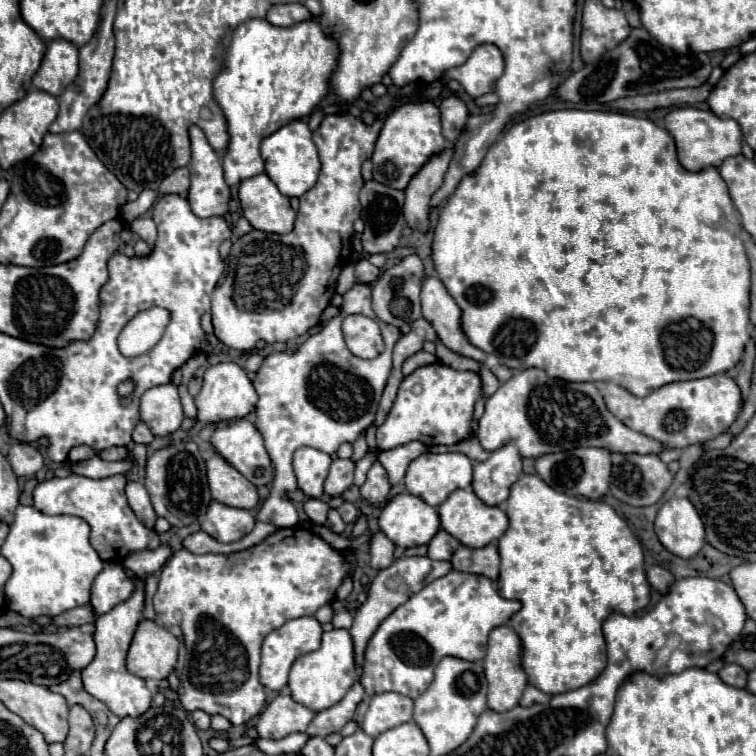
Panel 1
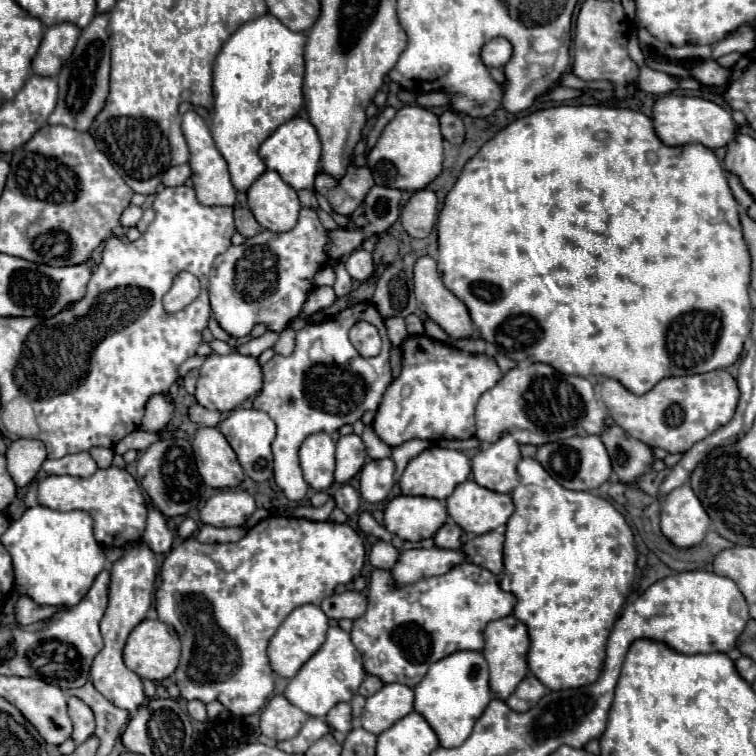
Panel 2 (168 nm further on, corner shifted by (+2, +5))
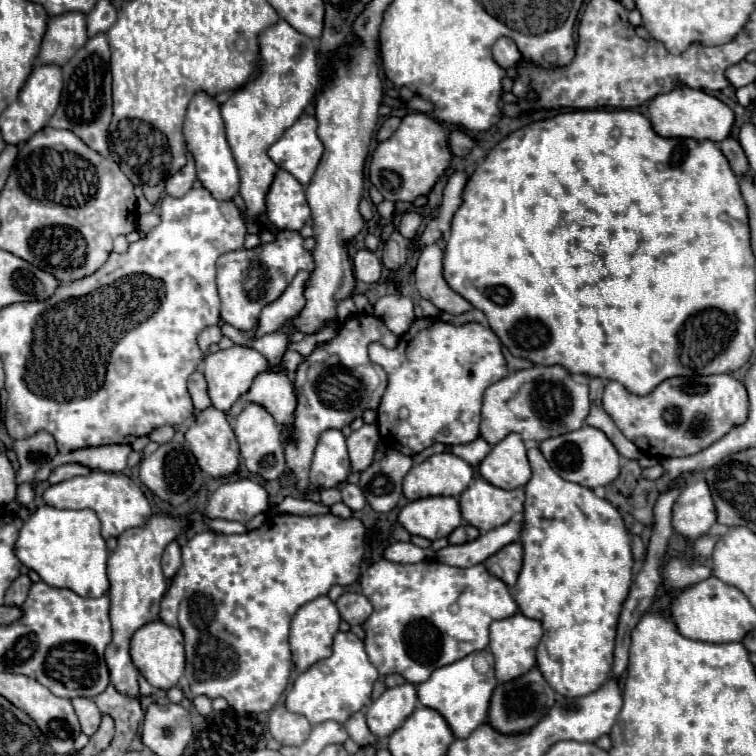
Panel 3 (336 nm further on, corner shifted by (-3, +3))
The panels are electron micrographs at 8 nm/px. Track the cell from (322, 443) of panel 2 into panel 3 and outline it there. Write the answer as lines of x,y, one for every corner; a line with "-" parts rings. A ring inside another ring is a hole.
326,430
316,446
310,484
314,488
334,488
342,484
350,474
350,458
346,450
346,438
340,430

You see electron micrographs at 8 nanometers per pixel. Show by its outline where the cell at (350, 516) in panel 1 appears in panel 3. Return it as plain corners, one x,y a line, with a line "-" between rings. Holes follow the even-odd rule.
342,484
340,486
342,492
342,502
350,508
350,510
362,510
362,506
366,504
366,498
362,496
362,490
356,484

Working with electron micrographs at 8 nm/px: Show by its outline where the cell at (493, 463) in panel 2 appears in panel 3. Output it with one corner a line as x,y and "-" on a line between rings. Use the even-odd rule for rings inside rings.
512,432
502,442
494,444
490,454
480,464
480,474
498,488
514,490
524,486
532,472
522,438

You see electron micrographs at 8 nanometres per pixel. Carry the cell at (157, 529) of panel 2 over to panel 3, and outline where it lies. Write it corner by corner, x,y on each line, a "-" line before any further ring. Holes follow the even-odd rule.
172,542
168,544
164,556
162,556
162,570
164,570
164,576
166,578
174,578
174,574
178,572
178,568
182,566
182,560
180,560
180,546
178,542

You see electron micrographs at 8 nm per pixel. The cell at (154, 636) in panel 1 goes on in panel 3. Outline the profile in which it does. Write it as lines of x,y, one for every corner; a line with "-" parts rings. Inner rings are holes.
162,620
148,622
142,628
138,628
138,632
134,632
132,642
130,642
130,656
132,656
132,662
138,668
138,672
154,688
168,690
168,688
176,686
180,676
184,674
184,638
182,638
182,632
178,628
164,624

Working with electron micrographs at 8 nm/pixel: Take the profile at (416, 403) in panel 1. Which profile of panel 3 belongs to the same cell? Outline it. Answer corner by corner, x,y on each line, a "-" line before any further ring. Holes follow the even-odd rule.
418,318
410,326
408,332
404,332
400,338
398,338
398,346
396,348
385,348
382,344
370,344
368,348
370,352
370,360
374,364
380,364
384,368
384,372
388,374
388,388
382,396
382,402
378,406
378,428
380,428
380,436
382,436
382,442
388,446
388,448
394,448
402,454
408,454
408,456
414,456
418,452
422,452
424,448
440,442
440,444
446,444
446,446
456,446
456,444
468,444
472,440
478,438
478,426
480,426
480,406
482,406
482,394
484,390
498,382
502,376
508,374
506,370
506,360
502,356
502,344
498,340
498,336
484,324
478,324
478,322
466,322
462,326
454,326
454,324
448,324
440,318

